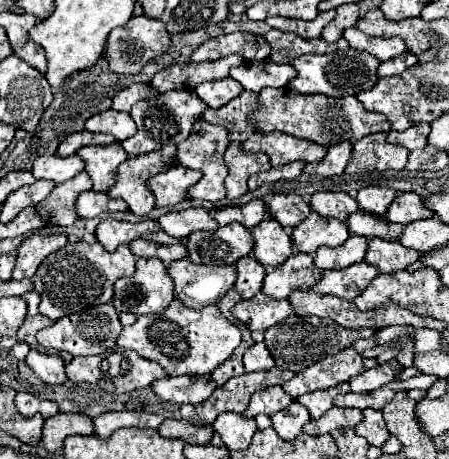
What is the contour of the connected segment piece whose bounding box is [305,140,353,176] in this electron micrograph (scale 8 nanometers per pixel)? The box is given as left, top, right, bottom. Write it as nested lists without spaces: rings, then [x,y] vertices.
[[[341,142],[337,146],[331,146],[327,156],[321,162],[311,162],[305,166],[307,174],[319,174],[319,176],[335,176],[335,174],[343,174],[349,158],[351,158],[351,142]]]

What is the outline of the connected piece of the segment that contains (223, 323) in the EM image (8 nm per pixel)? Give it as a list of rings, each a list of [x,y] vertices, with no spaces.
[[[175,298],[165,308],[165,314],[139,316],[133,326],[123,328],[117,344],[121,348],[135,350],[147,360],[161,364],[169,376],[197,376],[211,374],[219,364],[223,364],[241,344],[241,332],[221,314],[215,304],[201,310],[191,310]]]

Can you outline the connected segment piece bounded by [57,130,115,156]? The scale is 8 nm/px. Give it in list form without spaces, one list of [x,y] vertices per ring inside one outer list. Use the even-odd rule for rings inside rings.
[[[87,130],[83,132],[73,132],[69,134],[57,148],[57,156],[71,156],[75,154],[79,148],[83,146],[89,146],[89,144],[111,144],[111,140],[115,142],[113,136],[107,136],[107,134],[91,134]]]

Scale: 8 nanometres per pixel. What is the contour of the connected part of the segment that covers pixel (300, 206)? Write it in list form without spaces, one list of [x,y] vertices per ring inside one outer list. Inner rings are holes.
[[[267,194],[267,196],[263,196],[263,202],[265,202],[267,210],[271,212],[271,216],[283,228],[297,226],[311,212],[309,204],[303,202],[303,198],[297,194]]]

